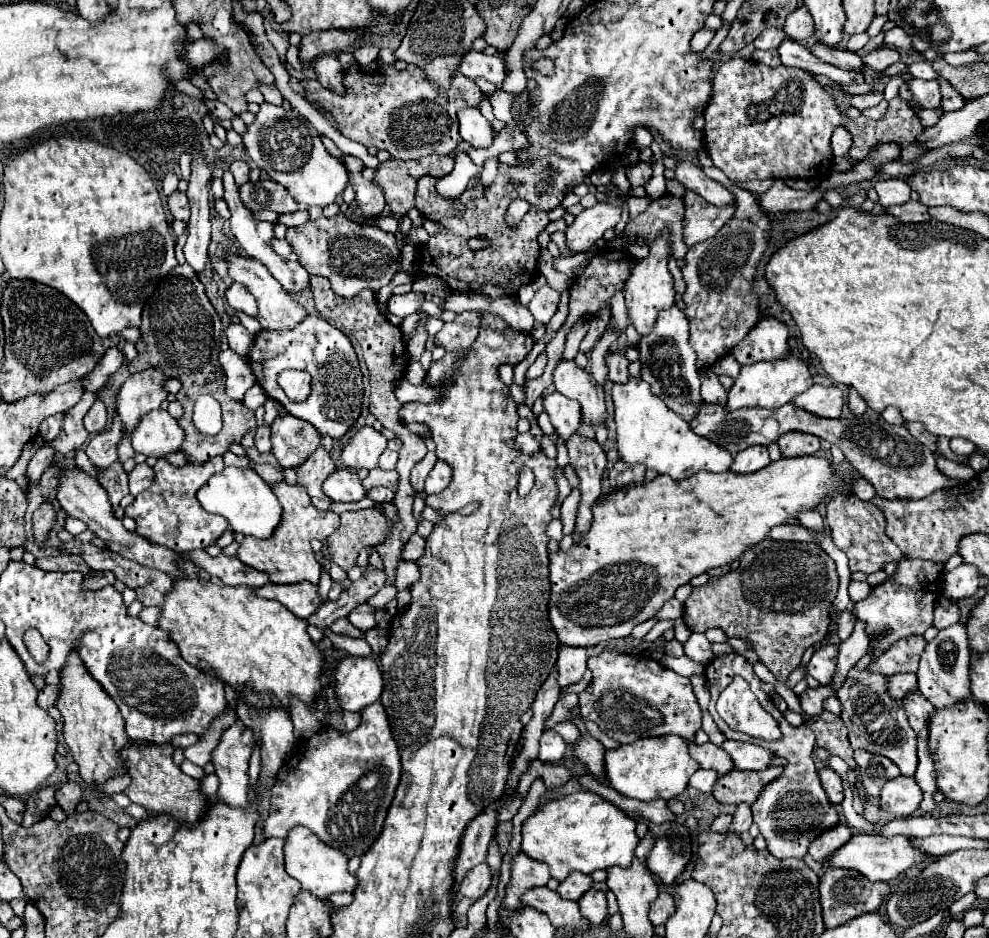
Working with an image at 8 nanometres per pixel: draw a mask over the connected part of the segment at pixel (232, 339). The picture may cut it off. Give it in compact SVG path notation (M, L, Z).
M231 325L227 329L227 339L229 339L229 347L247 361L249 359L249 349L251 349L255 337L243 325Z

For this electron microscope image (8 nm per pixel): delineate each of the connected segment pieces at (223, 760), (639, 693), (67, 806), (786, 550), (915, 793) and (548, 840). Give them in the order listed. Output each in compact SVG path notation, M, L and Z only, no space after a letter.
M235 721L213 751L215 775L219 777L219 803L229 807L247 807L247 767L253 751L253 733L241 721Z
M603 651L599 657L589 657L589 669L593 671L593 683L579 693L581 717L595 721L611 739L617 743L631 743L639 737L659 737L673 733L689 743L689 755L703 769L713 769L719 775L733 771L733 759L721 747L713 743L695 743L695 733L701 727L701 707L687 677L659 667L659 663L653 659L609 651Z
M67 781L67 783L63 783L61 789L57 791L55 799L57 799L57 805L59 805L65 813L73 813L75 807L77 807L77 803L81 801L81 787L79 787L77 783L73 783L73 781Z
M765 539L747 551L739 559L737 571L729 571L723 577L713 577L705 587L695 587L685 601L685 625L691 631L707 631L719 627L727 637L739 637L753 643L755 653L767 665L767 669L785 683L787 675L799 667L803 651L819 643L829 629L829 609L837 595L839 575L835 561L817 545L817 543L791 543L791 541L773 541Z
M897 777L885 783L881 791L881 809L897 817L909 817L917 813L921 803L921 787L913 777Z
M579 791L549 801L541 811L523 821L521 837L521 851L531 859L547 863L551 877L557 881L567 879L571 871L589 875L613 865L629 867L639 845L635 821L625 811L591 791Z

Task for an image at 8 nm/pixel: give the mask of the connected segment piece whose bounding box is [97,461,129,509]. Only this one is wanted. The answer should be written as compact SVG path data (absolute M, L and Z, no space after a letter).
M115 461L109 469L99 471L99 479L97 479L109 493L109 501L113 505L113 509L119 505L119 501L129 493L127 489L127 473L123 471L121 463Z

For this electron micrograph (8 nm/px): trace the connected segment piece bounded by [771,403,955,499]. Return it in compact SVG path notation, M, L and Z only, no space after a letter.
M787 403L785 407L771 413L771 417L779 423L779 435L787 431L803 431L817 435L829 443L837 443L845 453L847 461L865 477L877 491L879 497L885 499L923 499L933 491L953 487L955 481L943 477L935 465L935 455L925 445L917 443L909 431L901 425L889 425L879 413L867 411L859 417L851 419L825 419L811 415L809 411L801 411L795 405Z

